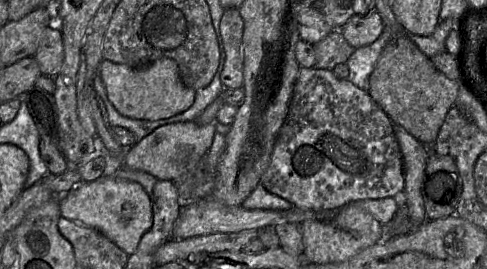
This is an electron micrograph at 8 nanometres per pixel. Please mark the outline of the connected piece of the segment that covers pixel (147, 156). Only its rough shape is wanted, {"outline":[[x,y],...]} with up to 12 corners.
{"outline":[[166,124],[125,165],[177,181],[209,150],[216,125]]}

